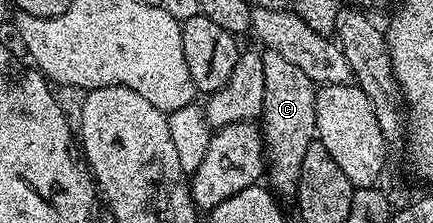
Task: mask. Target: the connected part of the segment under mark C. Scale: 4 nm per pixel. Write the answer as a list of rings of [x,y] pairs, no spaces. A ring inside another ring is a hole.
[[[263,50],[261,54],[264,65],[264,99],[260,130],[262,142],[266,145],[266,166],[271,183],[269,186],[279,196],[294,197],[298,194],[300,165],[304,165],[304,153],[308,153],[311,143],[316,139],[316,85],[303,70],[292,65],[287,58],[270,50]]]

